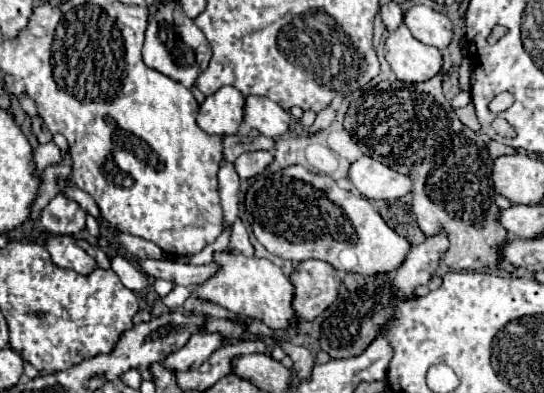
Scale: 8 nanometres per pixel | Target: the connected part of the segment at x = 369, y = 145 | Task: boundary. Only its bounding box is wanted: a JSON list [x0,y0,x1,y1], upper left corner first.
[343,75,507,271]

